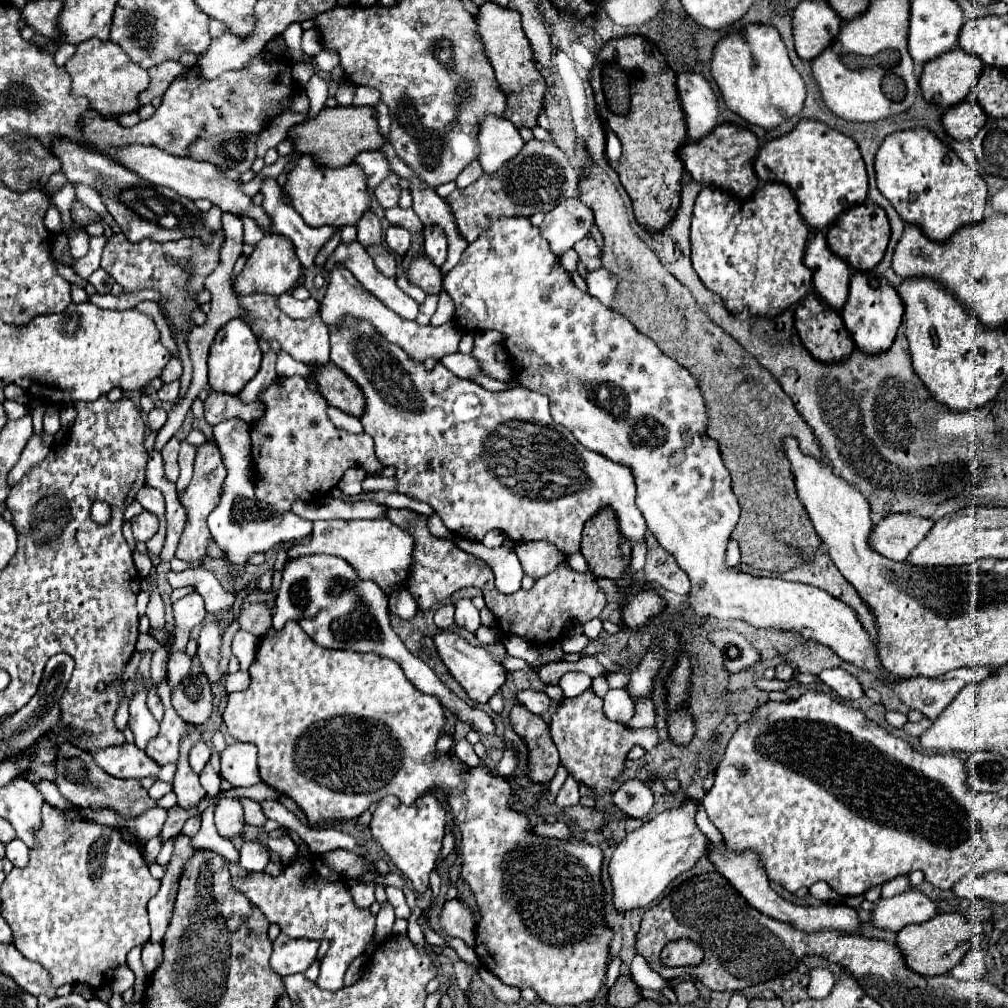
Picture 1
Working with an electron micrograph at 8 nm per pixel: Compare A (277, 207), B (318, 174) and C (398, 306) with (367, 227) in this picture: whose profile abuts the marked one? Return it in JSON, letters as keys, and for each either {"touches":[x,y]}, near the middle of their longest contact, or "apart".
{"A":"apart","B":{"touches":[362,216]},"C":{"touches":[361,245]}}

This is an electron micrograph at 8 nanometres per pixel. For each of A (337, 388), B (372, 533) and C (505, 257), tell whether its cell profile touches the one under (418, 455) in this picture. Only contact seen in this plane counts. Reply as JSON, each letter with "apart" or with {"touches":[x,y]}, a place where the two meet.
{"A":{"touches":[354,382]},"B":"apart","C":{"touches":[595,451]}}

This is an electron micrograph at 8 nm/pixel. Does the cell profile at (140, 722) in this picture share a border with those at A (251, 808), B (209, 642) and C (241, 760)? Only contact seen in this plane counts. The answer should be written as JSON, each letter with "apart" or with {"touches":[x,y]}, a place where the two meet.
{"A":"apart","B":"apart","C":"apart"}

